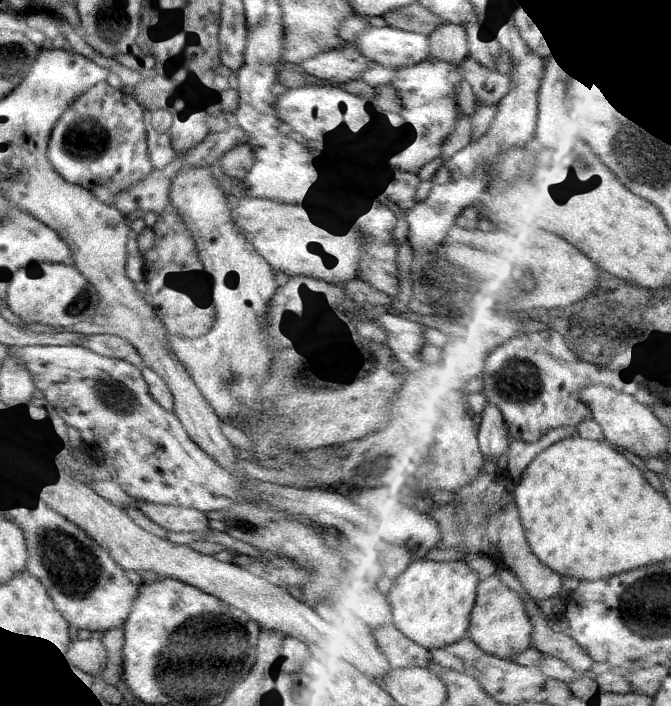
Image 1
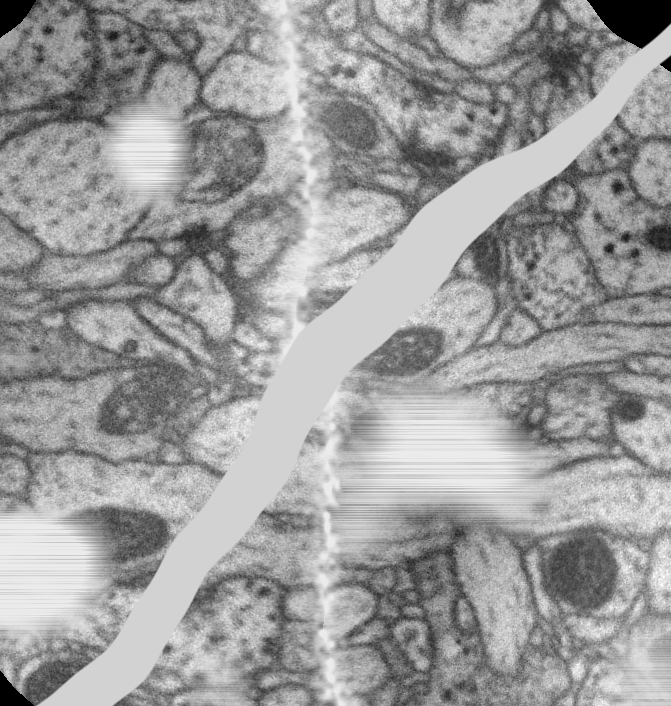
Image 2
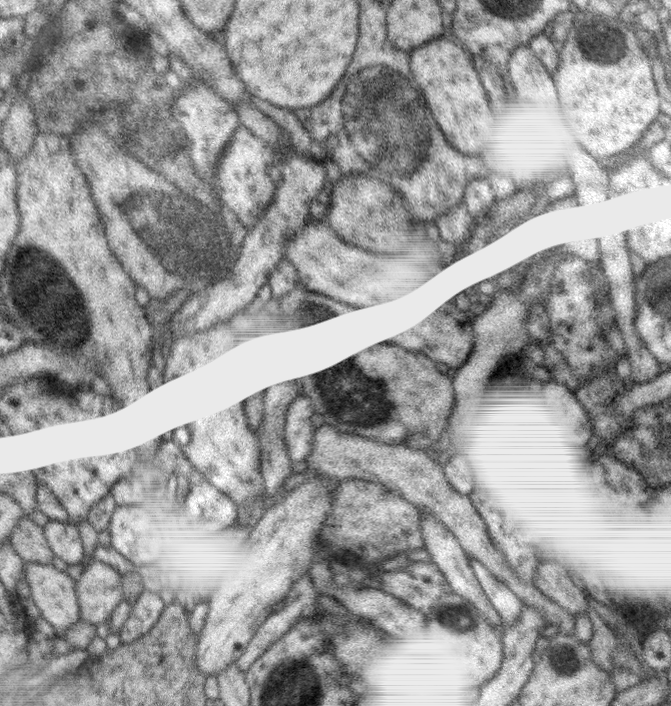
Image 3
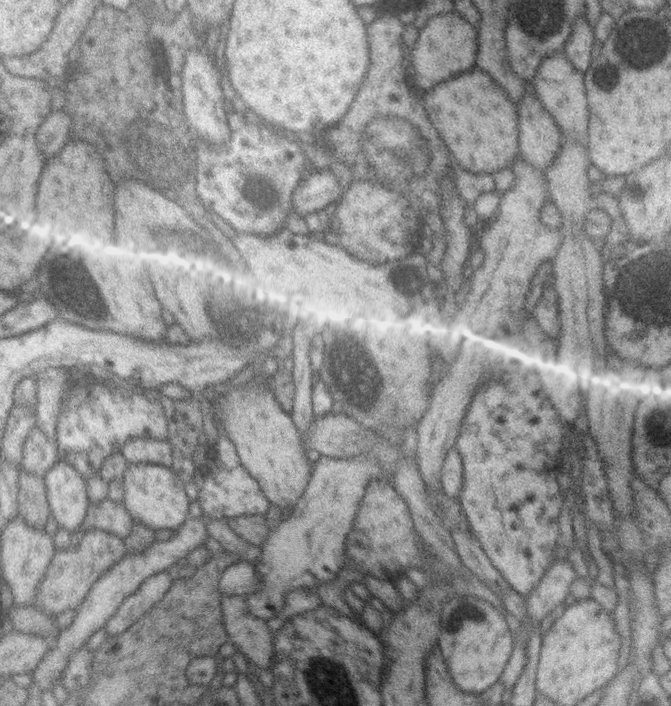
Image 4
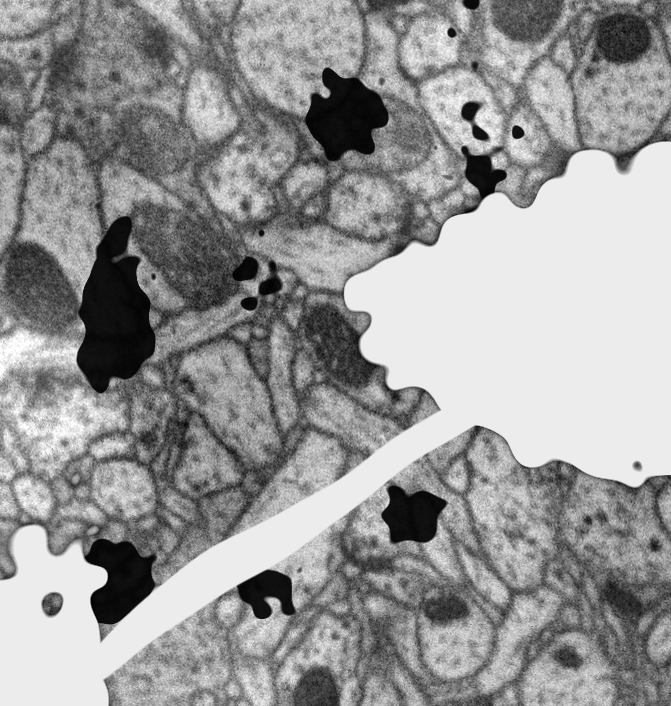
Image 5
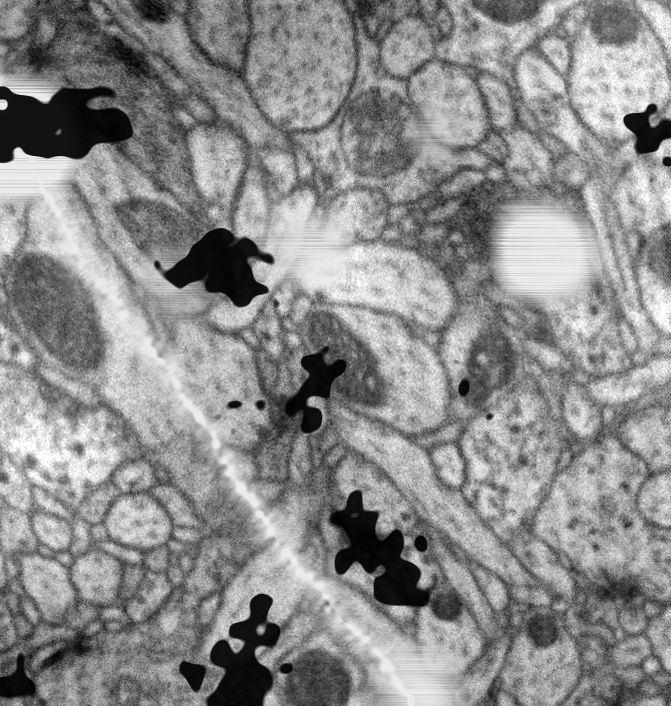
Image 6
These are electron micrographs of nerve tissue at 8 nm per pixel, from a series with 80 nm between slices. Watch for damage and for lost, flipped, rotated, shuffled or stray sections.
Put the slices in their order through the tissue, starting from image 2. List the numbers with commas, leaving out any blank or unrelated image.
2, 6, 3, 5, 4, 1

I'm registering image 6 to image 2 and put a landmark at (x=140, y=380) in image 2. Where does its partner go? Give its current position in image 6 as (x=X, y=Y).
(x=188, y=227)

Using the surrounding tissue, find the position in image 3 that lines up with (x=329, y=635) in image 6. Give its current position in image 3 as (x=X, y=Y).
(x=297, y=635)

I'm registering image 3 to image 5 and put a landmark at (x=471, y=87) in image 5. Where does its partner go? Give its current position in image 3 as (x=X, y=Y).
(x=455, y=59)

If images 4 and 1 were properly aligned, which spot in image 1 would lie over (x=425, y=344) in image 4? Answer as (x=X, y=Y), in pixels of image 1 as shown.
(x=298, y=453)

